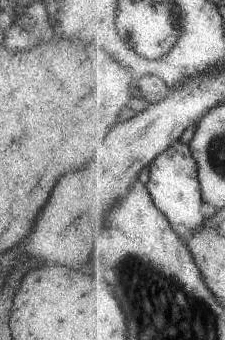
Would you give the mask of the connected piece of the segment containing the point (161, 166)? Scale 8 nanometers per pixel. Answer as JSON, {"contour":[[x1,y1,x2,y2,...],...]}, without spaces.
{"contour":[[179,141,157,158,151,166,148,187,157,206,165,211,167,218,178,230,193,233,204,228,209,219,205,212,200,166,190,144]]}

